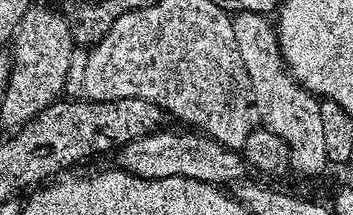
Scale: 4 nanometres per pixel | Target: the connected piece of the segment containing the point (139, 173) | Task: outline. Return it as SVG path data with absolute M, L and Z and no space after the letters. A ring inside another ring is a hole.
M160 128L154 134L146 134L137 140L126 142L125 145L118 147L118 169L129 172L138 178L172 178L173 176L181 176L182 178L192 178L198 182L209 182L212 184L230 184L238 182L244 177L245 163L242 153L238 149L227 149L221 142L203 132L190 134L187 130L167 129Z

